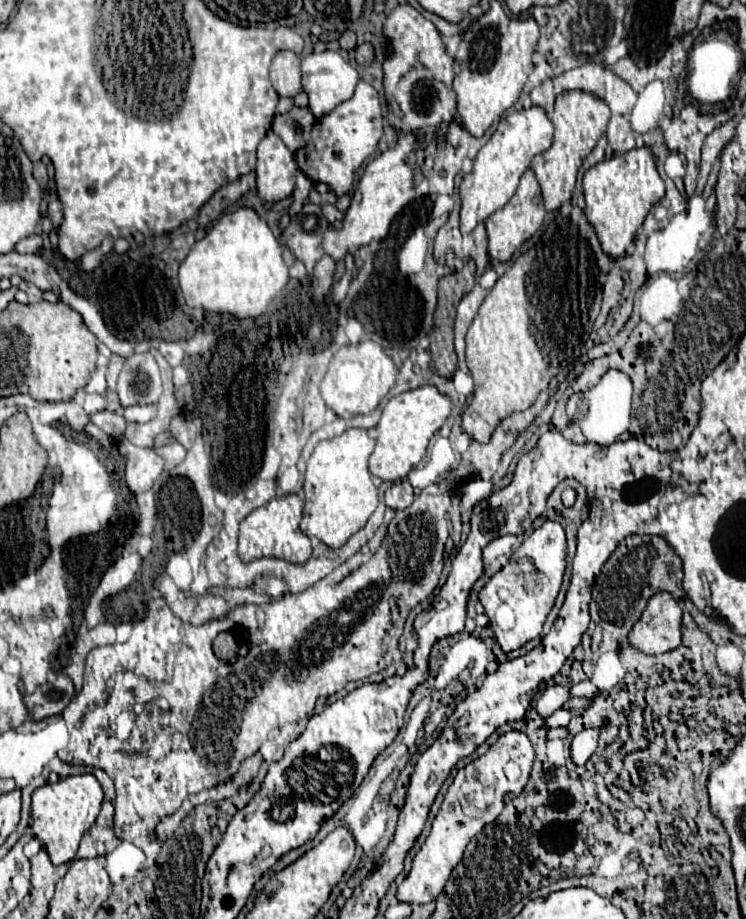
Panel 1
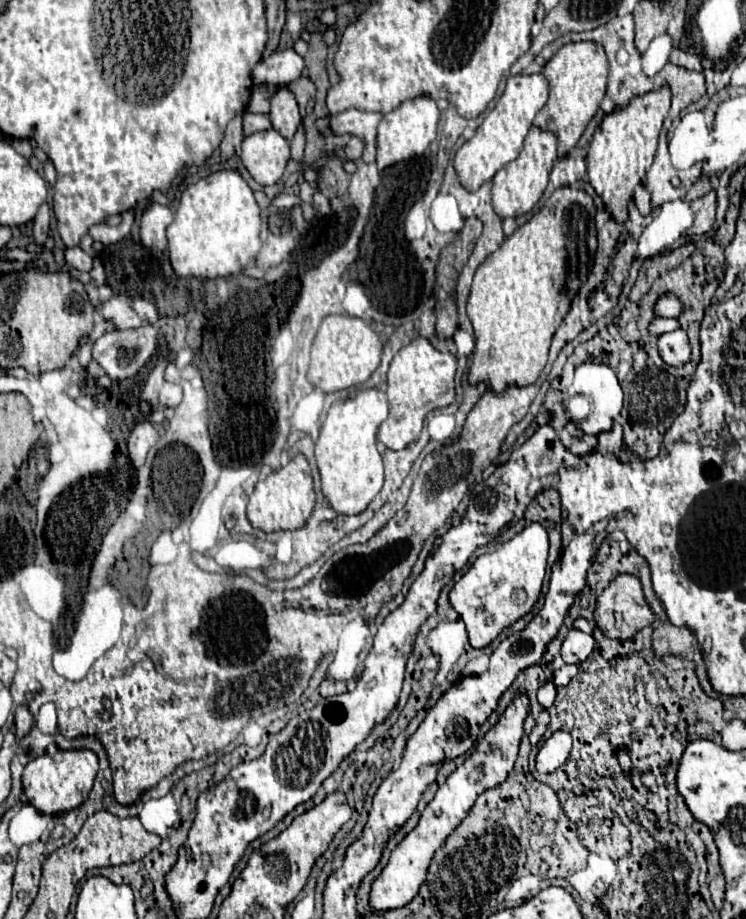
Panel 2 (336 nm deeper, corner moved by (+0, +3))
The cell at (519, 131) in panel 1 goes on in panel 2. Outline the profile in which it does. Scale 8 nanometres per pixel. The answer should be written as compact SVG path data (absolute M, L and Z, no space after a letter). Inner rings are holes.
M531 73L531 75L509 75L505 91L501 93L495 109L485 117L485 121L477 127L475 135L463 143L463 147L455 153L455 171L459 175L459 181L465 189L475 191L483 181L493 179L493 175L513 161L519 151L523 149L523 141L527 131L533 125L535 115L539 109L543 109L547 101L547 79L543 73Z

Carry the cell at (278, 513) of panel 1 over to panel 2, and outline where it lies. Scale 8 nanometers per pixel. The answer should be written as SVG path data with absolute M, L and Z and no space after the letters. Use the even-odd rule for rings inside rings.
M295 455L285 467L271 471L265 479L255 485L255 491L249 495L247 517L253 527L263 529L265 533L279 531L279 529L299 529L309 519L315 507L315 491L311 469L305 455Z

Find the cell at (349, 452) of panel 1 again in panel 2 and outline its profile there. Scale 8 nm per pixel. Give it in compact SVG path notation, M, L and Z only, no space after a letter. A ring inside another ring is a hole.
M379 387L354 390L354 394L351 393L348 398L339 399L331 405L327 419L321 425L319 439L315 443L315 461L317 461L319 473L321 473L323 493L335 511L339 511L343 515L357 515L381 491L381 487L383 487L383 461L381 461L381 453L377 449L377 429L388 416L387 395Z

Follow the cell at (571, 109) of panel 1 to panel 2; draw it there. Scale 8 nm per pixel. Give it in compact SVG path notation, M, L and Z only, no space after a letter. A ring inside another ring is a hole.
M577 41L565 43L545 65L543 75L549 81L549 99L545 107L537 113L533 125L541 129L551 129L559 139L559 157L567 155L583 135L587 123L599 109L601 99L607 89L607 55L603 45L595 41Z

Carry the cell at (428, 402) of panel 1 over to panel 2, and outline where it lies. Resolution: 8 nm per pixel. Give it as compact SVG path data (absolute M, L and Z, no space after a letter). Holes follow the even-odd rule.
M425 337L413 339L405 345L391 361L389 381L387 381L387 399L389 399L389 417L379 427L379 441L387 449L403 449L415 441L421 433L423 419L429 411L447 407L455 401L455 369L457 359L453 353L437 351Z

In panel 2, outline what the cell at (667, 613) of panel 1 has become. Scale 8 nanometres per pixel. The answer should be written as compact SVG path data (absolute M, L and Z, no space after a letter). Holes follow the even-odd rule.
M617 575L609 587L597 597L597 607L595 607L595 623L603 631L603 635L611 639L631 639L639 629L649 627L657 621L657 617L651 613L643 589L639 585L639 579L635 575Z

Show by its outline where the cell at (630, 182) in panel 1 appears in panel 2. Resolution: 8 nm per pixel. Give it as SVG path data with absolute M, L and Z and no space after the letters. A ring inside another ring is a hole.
M667 85L653 89L641 97L633 97L627 107L617 107L615 111L603 117L601 125L597 127L589 143L587 151L589 183L607 205L611 217L615 217L619 223L627 221L627 203L633 197L635 187L645 181L645 173L653 163L657 137L663 127L663 119L667 117L669 103L671 91Z

